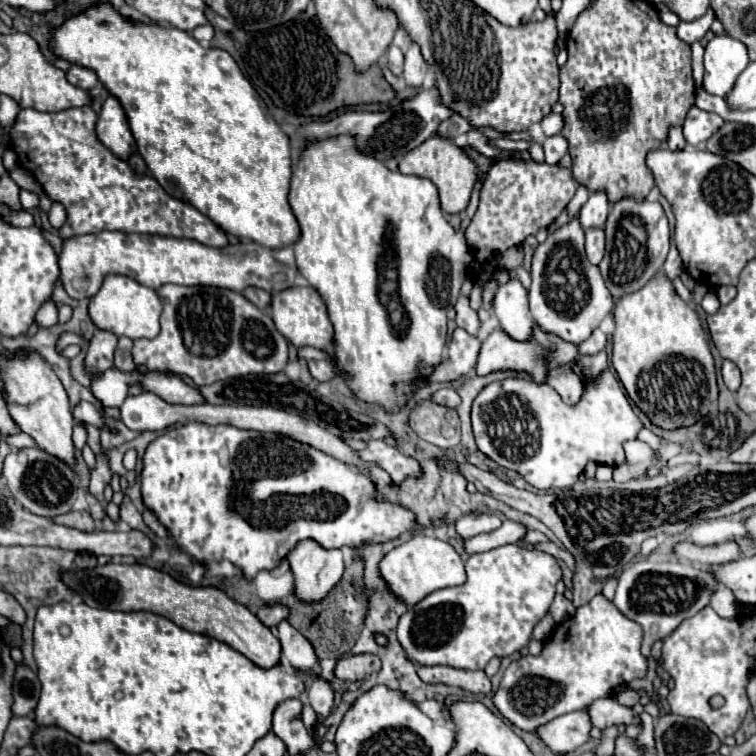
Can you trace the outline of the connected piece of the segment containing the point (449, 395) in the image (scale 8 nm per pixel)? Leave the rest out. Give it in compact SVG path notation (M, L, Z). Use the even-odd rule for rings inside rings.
M442 388L442 390L438 390L434 394L434 402L442 404L446 408L458 408L462 400L460 400L460 396L458 396L458 392L454 388Z

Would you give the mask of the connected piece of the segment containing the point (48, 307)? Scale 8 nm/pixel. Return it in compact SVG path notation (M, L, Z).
M52 300L46 302L46 304L42 304L42 308L38 310L36 324L40 328L52 328L52 326L58 324L58 308L56 308L56 304Z

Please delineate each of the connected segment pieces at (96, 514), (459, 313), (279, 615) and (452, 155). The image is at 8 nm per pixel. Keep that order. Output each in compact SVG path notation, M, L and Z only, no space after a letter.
M86 491L86 498L88 504L88 510L90 510L90 514L92 514L92 518L94 520L100 520L102 516L104 516L104 508L102 508L102 504L96 500L95 496L92 495L89 491Z
M460 296L458 304L456 304L456 324L472 336L476 336L480 330L478 314L468 306L468 298L464 298L464 296Z
M274 604L274 606L262 606L256 616L258 616L258 620L260 620L264 626L274 628L274 626L278 626L282 620L286 620L288 612L286 612L284 606Z
M430 136L430 140L422 142L418 148L410 150L400 162L398 170L402 174L412 174L420 178L428 178L436 184L438 194L440 194L440 206L446 214L458 214L468 206L472 186L476 182L476 164L464 154L462 148L456 144L450 144L448 140L440 136Z

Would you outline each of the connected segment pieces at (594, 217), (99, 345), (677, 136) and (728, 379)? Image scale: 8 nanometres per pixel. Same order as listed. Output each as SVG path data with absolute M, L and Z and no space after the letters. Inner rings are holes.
M594 192L584 208L580 210L580 226L584 230L588 228L604 228L606 218L610 212L610 202L606 200L604 192Z
M98 330L88 348L86 348L86 358L84 358L84 370L90 378L98 378L106 370L114 368L114 350L116 350L118 338L112 332L102 332Z
M680 126L670 128L670 132L668 132L668 148L670 150L684 150L686 148L686 140L682 136L682 128Z
M724 360L724 364L722 364L722 378L724 378L724 384L732 392L738 390L738 386L740 386L740 370L738 370L738 366L734 362Z

